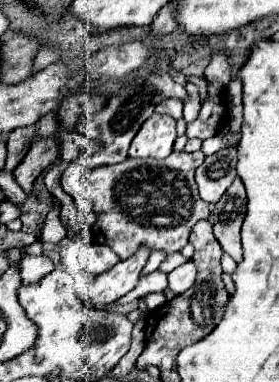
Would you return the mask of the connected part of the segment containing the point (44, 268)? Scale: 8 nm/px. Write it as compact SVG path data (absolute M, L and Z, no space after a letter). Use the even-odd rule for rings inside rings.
M27 255L23 261L23 283L37 283L37 279L41 279L43 275L47 275L51 271L53 271L53 263L49 257Z

